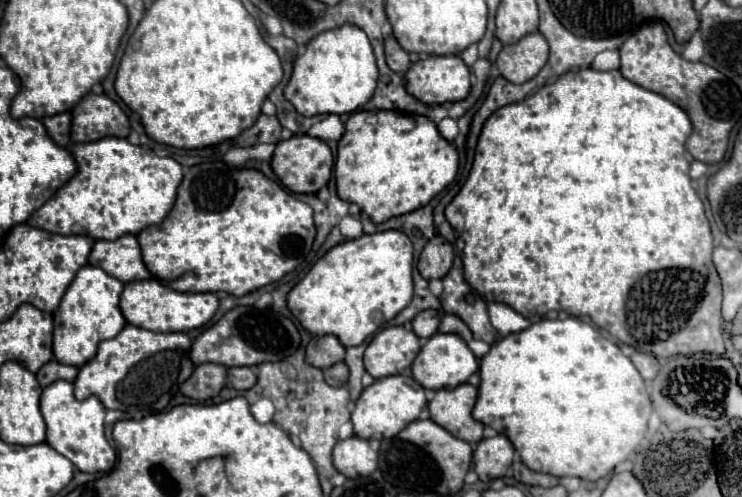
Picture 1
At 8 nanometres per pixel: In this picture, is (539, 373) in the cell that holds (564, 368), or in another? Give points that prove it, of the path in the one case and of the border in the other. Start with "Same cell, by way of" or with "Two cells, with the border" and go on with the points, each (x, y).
Same cell, by way of (541, 365)

